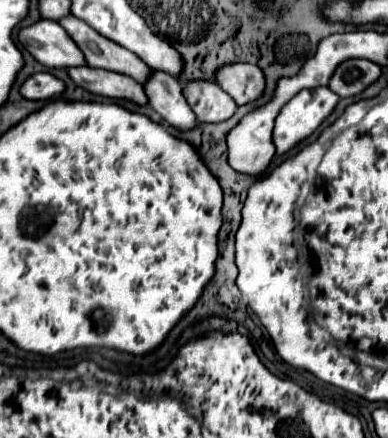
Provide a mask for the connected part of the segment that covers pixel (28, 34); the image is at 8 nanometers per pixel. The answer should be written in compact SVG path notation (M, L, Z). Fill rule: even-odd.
M40 19L34 25L20 29L18 39L38 63L50 69L66 69L86 63L82 51L56 21Z

